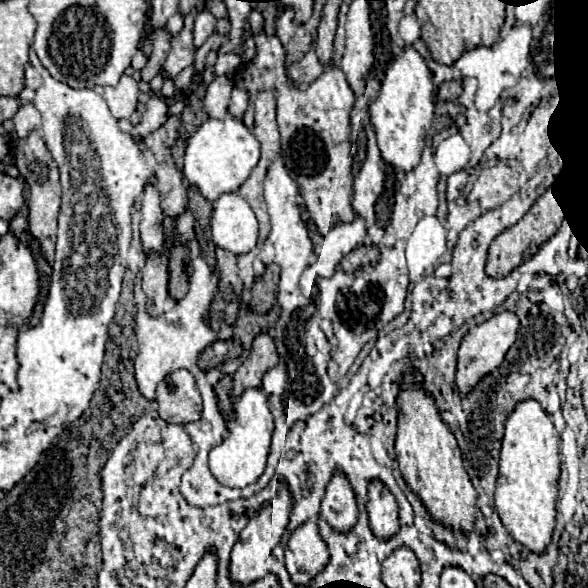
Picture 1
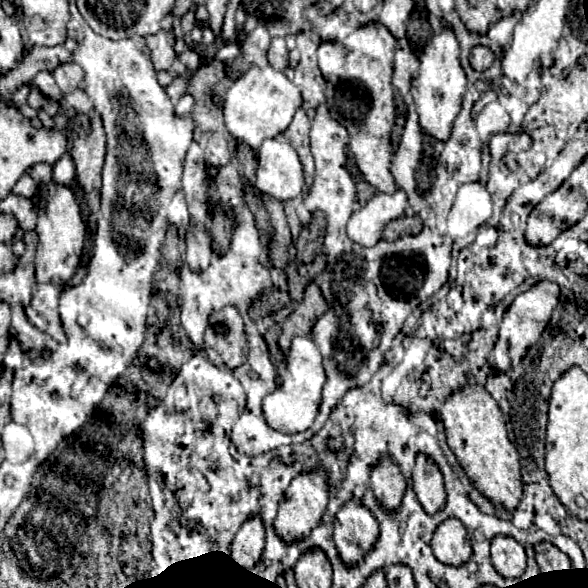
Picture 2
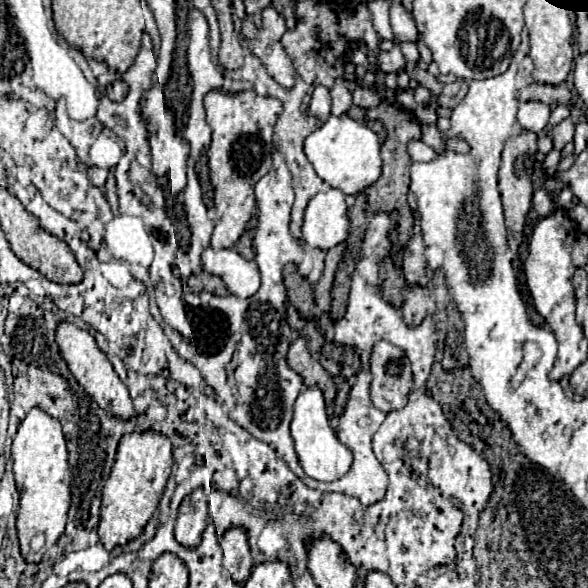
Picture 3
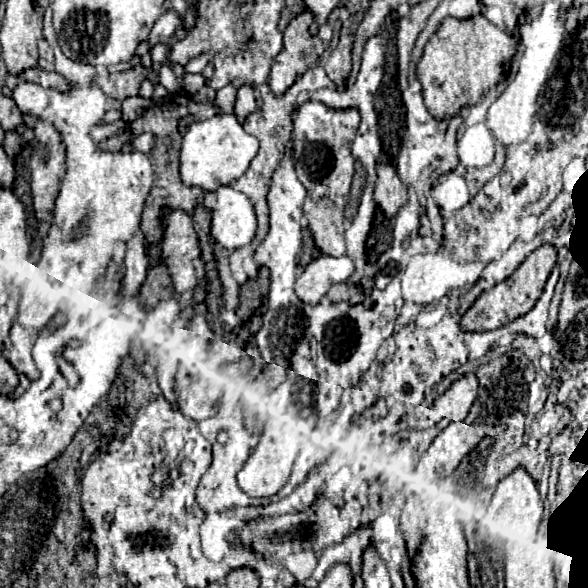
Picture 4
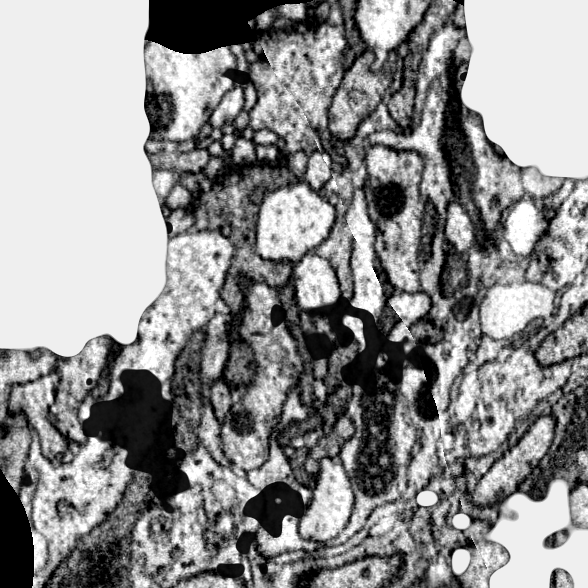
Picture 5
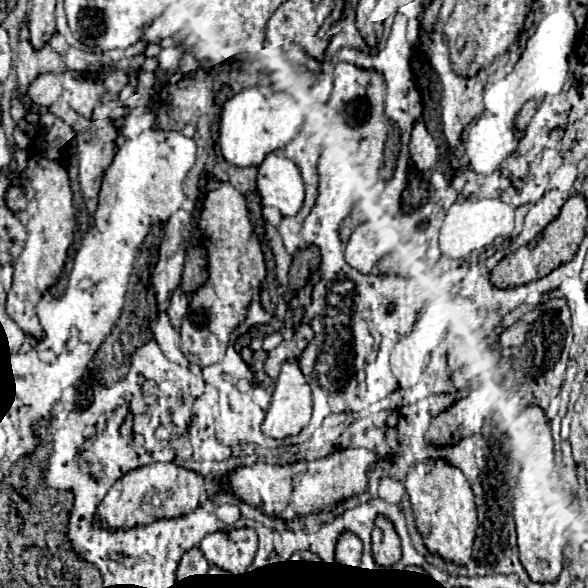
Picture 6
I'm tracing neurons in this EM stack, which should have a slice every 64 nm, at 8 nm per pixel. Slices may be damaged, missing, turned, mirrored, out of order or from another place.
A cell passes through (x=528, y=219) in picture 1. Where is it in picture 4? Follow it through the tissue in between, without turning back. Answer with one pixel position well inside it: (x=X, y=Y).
(x=516, y=296)

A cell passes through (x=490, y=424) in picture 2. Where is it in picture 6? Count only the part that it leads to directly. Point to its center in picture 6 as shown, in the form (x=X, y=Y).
(x=444, y=507)

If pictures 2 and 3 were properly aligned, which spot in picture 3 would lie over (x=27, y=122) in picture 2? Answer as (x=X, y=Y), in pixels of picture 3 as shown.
(x=576, y=155)

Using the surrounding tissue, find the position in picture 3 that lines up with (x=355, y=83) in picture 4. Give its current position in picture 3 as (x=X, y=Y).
(x=212, y=77)

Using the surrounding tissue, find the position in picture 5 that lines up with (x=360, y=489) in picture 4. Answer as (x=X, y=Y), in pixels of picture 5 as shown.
(x=413, y=530)

